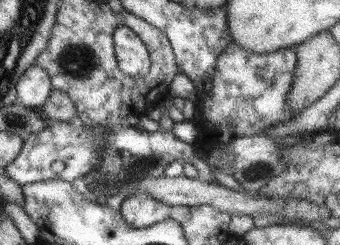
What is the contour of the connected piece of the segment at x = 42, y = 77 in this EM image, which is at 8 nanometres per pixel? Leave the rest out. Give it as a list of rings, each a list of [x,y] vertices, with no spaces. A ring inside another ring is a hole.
[[[34,62],[17,81],[16,103],[23,107],[42,107],[51,91],[52,83],[49,73]]]

